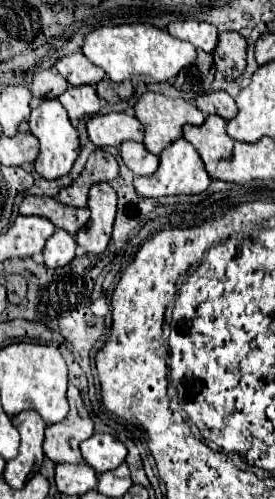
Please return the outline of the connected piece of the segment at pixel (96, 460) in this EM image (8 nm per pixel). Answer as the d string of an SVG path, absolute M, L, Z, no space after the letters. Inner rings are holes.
M97 432L81 444L81 454L97 474L103 474L125 462L127 446L113 434Z

